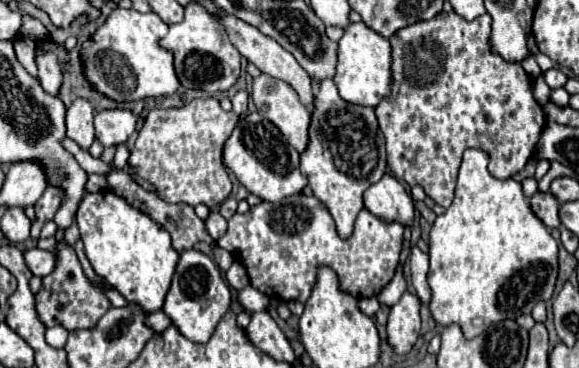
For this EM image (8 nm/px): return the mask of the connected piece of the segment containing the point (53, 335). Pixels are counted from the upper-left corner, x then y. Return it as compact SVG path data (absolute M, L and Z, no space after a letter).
M52 326L46 330L46 342L52 348L64 348L68 338L68 331L64 330L62 326Z

